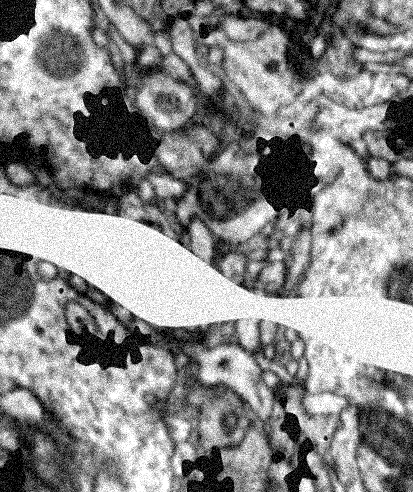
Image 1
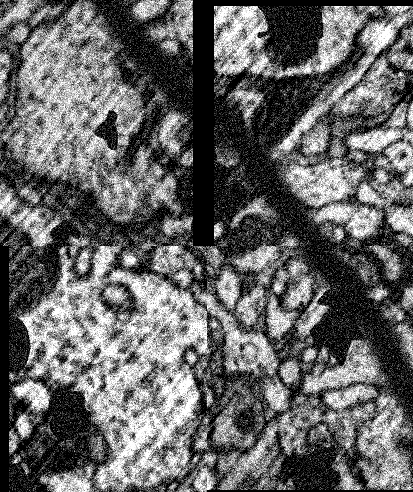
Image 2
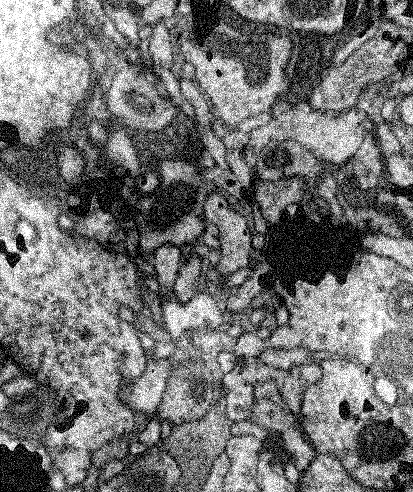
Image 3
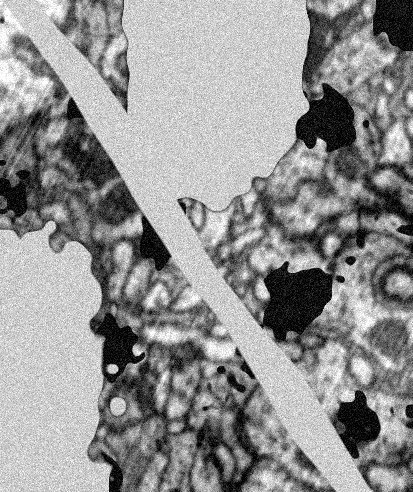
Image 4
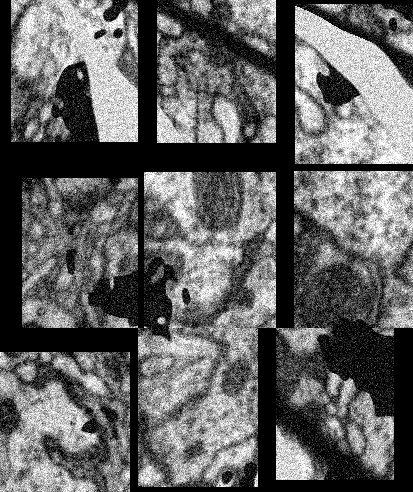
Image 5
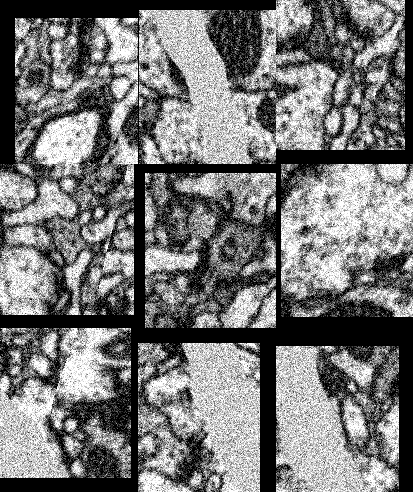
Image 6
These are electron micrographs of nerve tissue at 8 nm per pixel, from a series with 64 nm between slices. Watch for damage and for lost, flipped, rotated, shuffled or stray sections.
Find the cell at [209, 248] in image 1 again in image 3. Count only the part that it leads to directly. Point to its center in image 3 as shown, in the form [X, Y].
[168, 256]

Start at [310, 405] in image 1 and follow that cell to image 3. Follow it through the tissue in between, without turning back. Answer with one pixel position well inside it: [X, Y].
[285, 360]

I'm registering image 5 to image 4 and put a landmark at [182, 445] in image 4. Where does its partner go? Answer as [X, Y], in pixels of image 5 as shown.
[184, 105]

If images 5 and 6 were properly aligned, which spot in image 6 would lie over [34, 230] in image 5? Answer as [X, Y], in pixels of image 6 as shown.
[396, 97]

